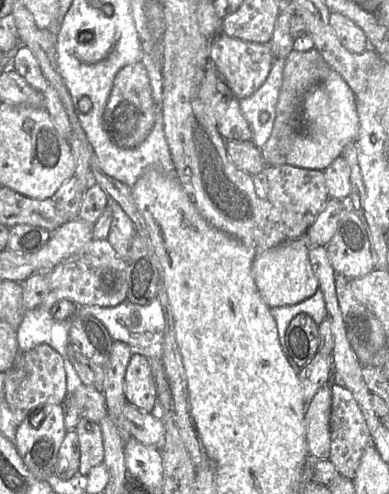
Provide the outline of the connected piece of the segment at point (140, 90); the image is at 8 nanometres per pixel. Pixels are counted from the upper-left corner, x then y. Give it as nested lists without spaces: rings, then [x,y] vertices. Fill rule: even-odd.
[[[142,62],[124,66],[115,76],[103,114],[103,126],[111,142],[119,148],[131,149],[149,135],[156,120],[158,105],[152,97],[147,70]]]

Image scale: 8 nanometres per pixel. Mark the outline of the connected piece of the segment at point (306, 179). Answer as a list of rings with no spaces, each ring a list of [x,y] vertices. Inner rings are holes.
[[[283,164],[267,166],[265,174],[269,184],[267,200],[280,210],[281,219],[285,226],[285,233],[288,239],[306,237],[308,228],[315,222],[329,199],[323,171]]]

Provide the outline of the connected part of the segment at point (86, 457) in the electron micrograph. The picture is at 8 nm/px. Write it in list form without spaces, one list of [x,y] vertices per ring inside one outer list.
[[[81,417],[75,429],[80,448],[78,475],[85,477],[91,468],[103,463],[104,447],[99,423]]]

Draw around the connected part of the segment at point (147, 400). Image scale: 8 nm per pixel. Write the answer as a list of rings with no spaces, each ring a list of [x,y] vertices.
[[[132,354],[125,373],[124,389],[128,403],[145,413],[156,414],[156,385],[150,361],[144,355]]]

